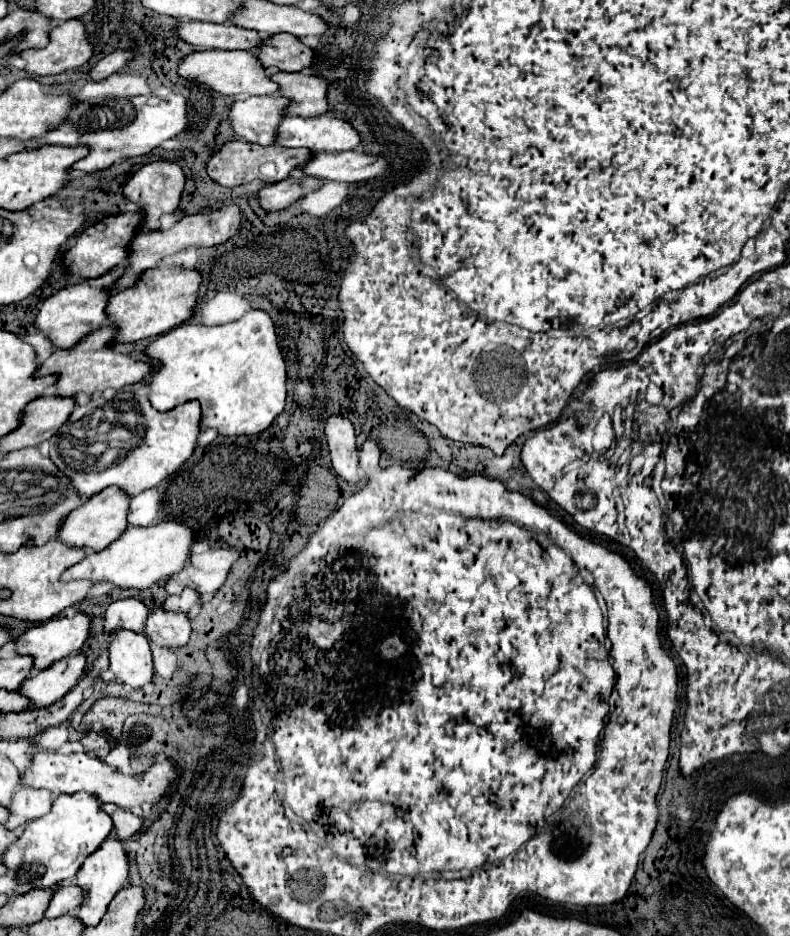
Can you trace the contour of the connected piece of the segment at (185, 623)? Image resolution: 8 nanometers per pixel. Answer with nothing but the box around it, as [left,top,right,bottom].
[145,610,191,648]

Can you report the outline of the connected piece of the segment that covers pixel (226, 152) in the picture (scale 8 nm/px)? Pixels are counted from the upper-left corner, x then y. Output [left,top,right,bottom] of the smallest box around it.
[207,140,311,188]

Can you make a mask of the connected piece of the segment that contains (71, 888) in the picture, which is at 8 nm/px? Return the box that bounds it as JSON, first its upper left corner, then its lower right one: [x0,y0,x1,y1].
[45,884,85,918]

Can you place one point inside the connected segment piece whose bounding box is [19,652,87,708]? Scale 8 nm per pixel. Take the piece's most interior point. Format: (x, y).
(44, 687)

